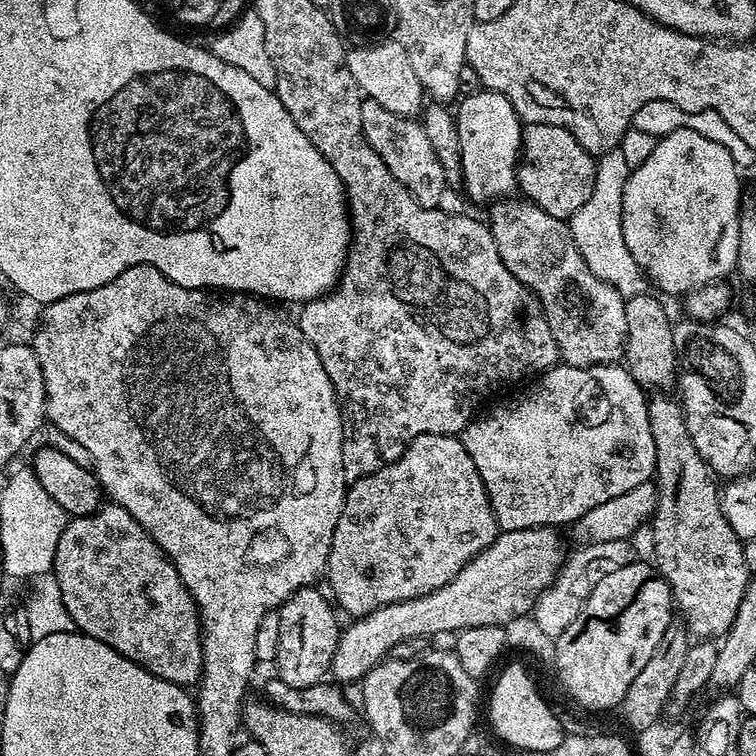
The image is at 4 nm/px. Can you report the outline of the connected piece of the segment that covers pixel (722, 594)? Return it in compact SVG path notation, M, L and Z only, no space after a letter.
M652 394L647 397L650 438L654 438L656 455L656 513L650 521L652 548L656 551L654 567L662 574L662 578L666 578L672 591L675 611L689 633L700 640L715 641L717 638L723 638L730 630L738 614L738 606L742 606L742 594L746 594L750 573L746 570L745 560L742 559L744 541L738 534L734 534L730 522L726 522L720 505L721 489L718 484L716 488L717 481L708 463L698 454L694 438L690 438L690 430L686 430L684 405L675 395L668 395L672 394Z

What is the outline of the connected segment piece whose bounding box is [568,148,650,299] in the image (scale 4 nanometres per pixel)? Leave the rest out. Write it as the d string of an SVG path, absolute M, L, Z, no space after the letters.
M612 148L597 159L594 190L585 205L569 217L571 236L578 246L587 268L618 290L625 299L648 292L650 282L641 271L622 235L622 192L628 181L631 168L620 148Z

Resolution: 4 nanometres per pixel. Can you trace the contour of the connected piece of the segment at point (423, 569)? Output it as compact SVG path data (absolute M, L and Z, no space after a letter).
M422 434L380 473L380 607L422 598L450 582L482 550L496 541L498 529L486 486L466 454L459 435Z

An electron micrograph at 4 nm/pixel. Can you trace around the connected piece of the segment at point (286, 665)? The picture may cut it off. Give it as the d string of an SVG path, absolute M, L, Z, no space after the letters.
M319 587L299 588L285 604L280 605L280 625L278 626L278 654L274 665L275 675L291 688L309 688L321 683L331 673L334 650L340 641L342 629L335 621L336 608L327 595L319 592Z

